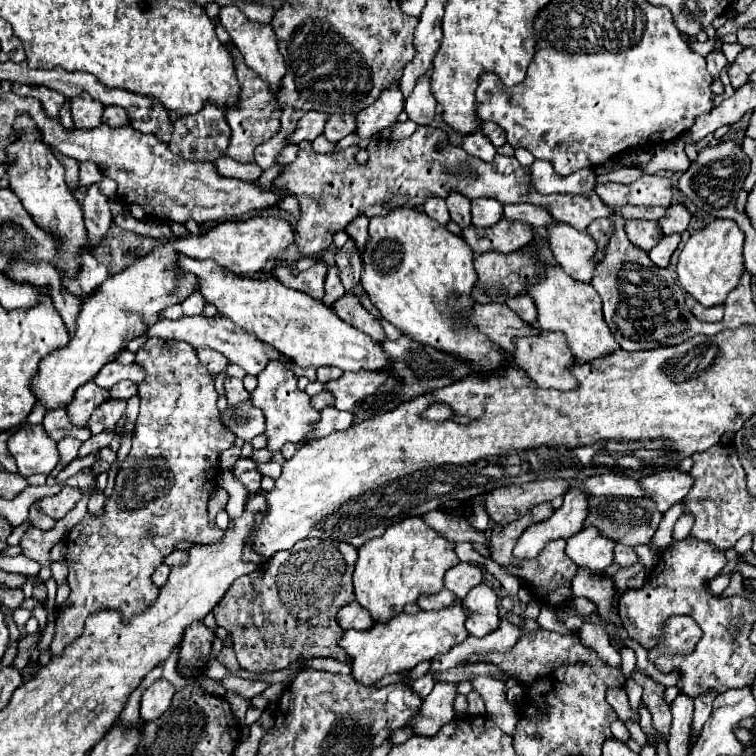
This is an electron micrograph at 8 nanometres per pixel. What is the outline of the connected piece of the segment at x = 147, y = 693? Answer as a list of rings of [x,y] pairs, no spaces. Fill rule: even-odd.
[[[158,680],[150,688],[144,690],[142,702],[140,702],[140,716],[144,722],[156,720],[160,714],[164,714],[170,706],[170,700],[174,696],[174,686],[168,680]]]

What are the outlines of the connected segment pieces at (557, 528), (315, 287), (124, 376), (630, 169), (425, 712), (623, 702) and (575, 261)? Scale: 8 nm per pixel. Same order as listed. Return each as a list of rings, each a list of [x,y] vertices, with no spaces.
[[[568,490],[564,504],[542,522],[528,526],[514,546],[516,558],[536,558],[548,542],[558,538],[570,538],[582,530],[582,520],[586,518],[586,494],[578,490]]]
[[[320,260],[318,264],[314,264],[306,272],[294,274],[294,270],[290,266],[282,266],[282,268],[276,268],[272,274],[278,280],[282,280],[288,288],[306,292],[308,296],[312,296],[316,300],[322,300],[324,298],[324,278],[326,278],[326,272],[328,272],[328,264]]]
[[[110,362],[106,364],[94,378],[94,384],[98,384],[100,388],[110,390],[114,384],[122,382],[122,380],[138,380],[140,378],[140,368],[130,364],[130,366],[122,366],[118,362]]]
[[[622,166],[610,174],[604,174],[604,176],[598,176],[598,184],[600,182],[624,182],[624,184],[630,184],[630,182],[636,182],[638,178],[642,178],[646,172],[640,170],[640,168],[634,168],[634,166]]]
[[[438,682],[434,690],[424,698],[424,704],[414,720],[410,720],[410,728],[414,734],[434,736],[444,724],[454,718],[454,698],[456,698],[456,682]]]
[[[620,686],[608,688],[608,690],[606,690],[606,700],[608,700],[608,704],[616,710],[616,714],[618,714],[618,718],[620,718],[622,722],[626,722],[626,720],[638,720],[638,710],[632,710],[632,708],[630,708],[630,704],[628,704],[628,694],[626,694],[624,688],[620,688]]]
[[[554,220],[552,224],[546,226],[546,244],[552,250],[554,260],[558,262],[558,266],[564,272],[568,272],[572,278],[576,278],[580,282],[590,282],[590,276],[594,274],[592,256],[596,254],[596,244],[594,244],[594,240],[588,234],[578,234],[578,230],[574,230],[570,224]]]

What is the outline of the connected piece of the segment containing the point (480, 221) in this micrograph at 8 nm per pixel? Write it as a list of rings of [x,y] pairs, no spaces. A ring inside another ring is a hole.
[[[474,198],[472,200],[472,224],[478,228],[494,226],[502,218],[502,204],[490,198]]]

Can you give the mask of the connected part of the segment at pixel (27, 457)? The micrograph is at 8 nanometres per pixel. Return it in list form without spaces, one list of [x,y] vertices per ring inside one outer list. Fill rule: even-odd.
[[[22,424],[8,440],[8,450],[18,464],[20,476],[50,474],[58,464],[58,446],[42,424]]]

